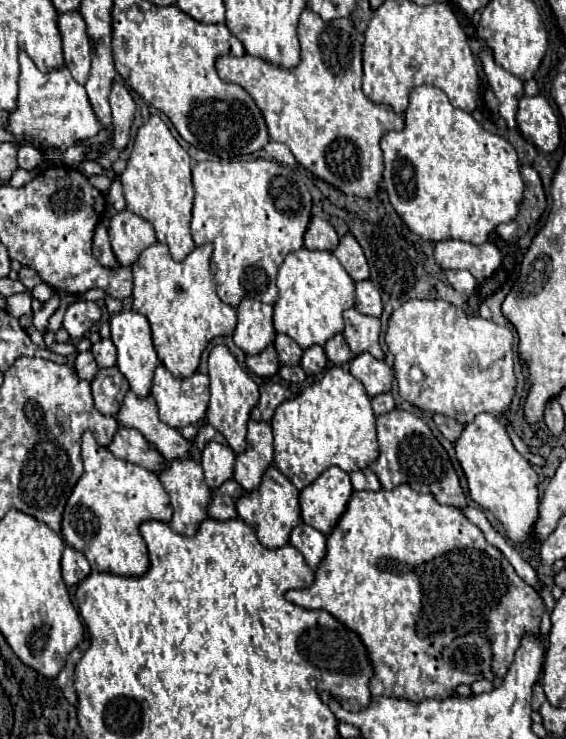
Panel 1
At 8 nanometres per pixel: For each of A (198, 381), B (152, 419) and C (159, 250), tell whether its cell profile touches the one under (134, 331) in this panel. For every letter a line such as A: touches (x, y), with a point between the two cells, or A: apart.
A: touches (152, 378)
B: touches (137, 395)
C: touches (150, 331)

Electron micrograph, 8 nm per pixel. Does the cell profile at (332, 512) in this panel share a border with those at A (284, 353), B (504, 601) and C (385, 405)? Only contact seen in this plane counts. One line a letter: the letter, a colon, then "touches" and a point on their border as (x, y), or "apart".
A: apart
B: touches (342, 514)
C: apart

